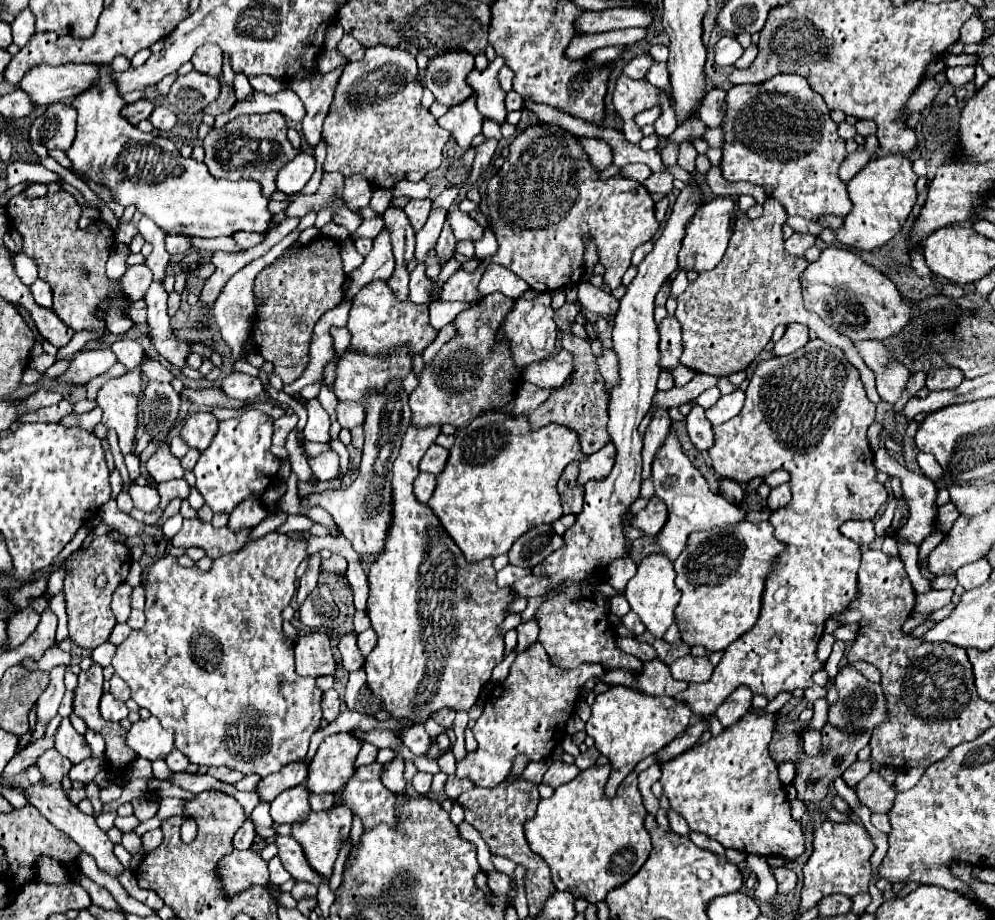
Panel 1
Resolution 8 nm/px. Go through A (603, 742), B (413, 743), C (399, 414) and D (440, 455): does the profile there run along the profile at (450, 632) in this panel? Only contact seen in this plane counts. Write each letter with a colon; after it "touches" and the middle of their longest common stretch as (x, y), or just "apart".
A: apart
B: touches (410, 725)
C: touches (391, 490)
D: touches (423, 456)

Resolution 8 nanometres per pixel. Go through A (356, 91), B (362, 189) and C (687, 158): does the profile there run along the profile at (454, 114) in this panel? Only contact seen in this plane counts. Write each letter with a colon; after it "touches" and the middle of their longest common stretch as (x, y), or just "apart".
A: touches (443, 128)
B: apart
C: apart

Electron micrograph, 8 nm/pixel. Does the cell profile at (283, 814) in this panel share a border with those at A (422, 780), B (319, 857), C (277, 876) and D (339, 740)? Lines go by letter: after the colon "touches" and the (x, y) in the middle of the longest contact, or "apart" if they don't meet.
A: apart
B: touches (304, 820)
C: apart
D: touches (307, 788)

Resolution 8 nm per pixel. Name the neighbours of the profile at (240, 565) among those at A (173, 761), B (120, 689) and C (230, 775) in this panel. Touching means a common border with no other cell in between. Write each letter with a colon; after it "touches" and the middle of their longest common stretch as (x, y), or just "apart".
A: touches (183, 754)
B: touches (125, 683)
C: touches (230, 767)

